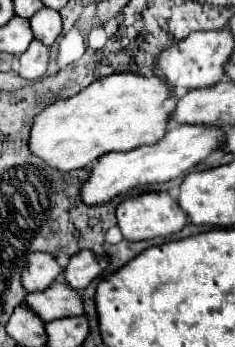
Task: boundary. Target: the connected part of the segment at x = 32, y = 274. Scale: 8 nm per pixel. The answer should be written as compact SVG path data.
M30 253L22 269L22 287L26 291L42 291L52 285L52 281L62 273L56 259L48 253Z

